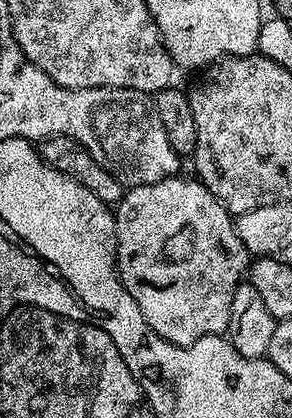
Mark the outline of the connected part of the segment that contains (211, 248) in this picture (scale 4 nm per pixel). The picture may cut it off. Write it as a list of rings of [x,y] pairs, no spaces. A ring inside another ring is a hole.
[[[174,176],[164,178],[155,184],[143,184],[126,189],[122,193],[120,202],[115,206],[115,221],[117,223],[117,273],[121,276],[121,283],[127,288],[131,300],[139,304],[139,312],[143,312],[143,320],[163,340],[176,346],[190,346],[195,340],[206,338],[212,334],[224,335],[229,329],[231,320],[231,300],[235,296],[235,288],[246,277],[247,267],[251,255],[246,250],[243,240],[239,240],[234,215],[225,209],[225,205],[210,192],[196,177],[181,178]]]

